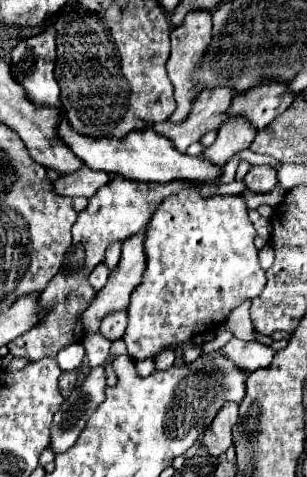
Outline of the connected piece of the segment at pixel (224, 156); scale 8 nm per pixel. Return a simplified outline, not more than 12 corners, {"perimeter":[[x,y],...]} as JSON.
{"perimeter":[[229,119],[203,159],[223,167],[247,149],[255,129],[245,119]]}

